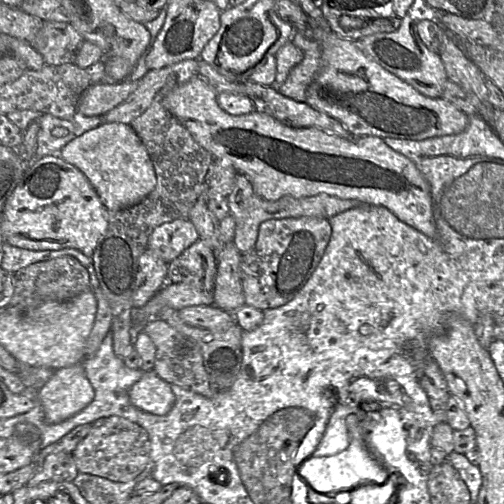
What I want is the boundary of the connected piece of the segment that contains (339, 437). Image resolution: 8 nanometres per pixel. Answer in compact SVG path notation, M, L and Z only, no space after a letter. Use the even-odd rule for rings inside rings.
M337 405L332 412L324 435L314 455L317 457L332 456L344 451L350 444L350 435L346 426L346 417L357 414L356 408Z

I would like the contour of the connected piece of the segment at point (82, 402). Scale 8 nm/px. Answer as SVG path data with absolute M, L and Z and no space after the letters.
M81 363L55 370L38 391L45 421L57 424L84 409L94 398L94 389Z

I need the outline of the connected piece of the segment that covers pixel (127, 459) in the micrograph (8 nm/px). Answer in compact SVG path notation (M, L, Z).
M112 415L94 421L88 434L77 444L72 454L80 473L124 483L144 471L149 462L149 453L147 431L126 418Z

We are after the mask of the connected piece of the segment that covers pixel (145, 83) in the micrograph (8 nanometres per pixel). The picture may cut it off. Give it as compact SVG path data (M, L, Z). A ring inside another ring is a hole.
M170 67L148 71L139 81L137 88L120 104L104 114L103 122L130 124L152 103L154 97L166 83Z

